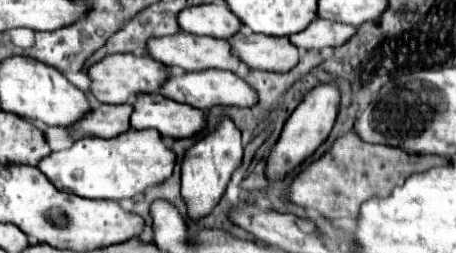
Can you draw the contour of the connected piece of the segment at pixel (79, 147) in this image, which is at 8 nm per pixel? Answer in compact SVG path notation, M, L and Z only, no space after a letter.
M155 129L129 131L121 137L101 139L85 137L75 141L71 149L51 153L39 163L39 169L49 181L61 189L87 199L133 199L143 195L147 187L165 183L175 167L175 153L163 143L163 137Z

